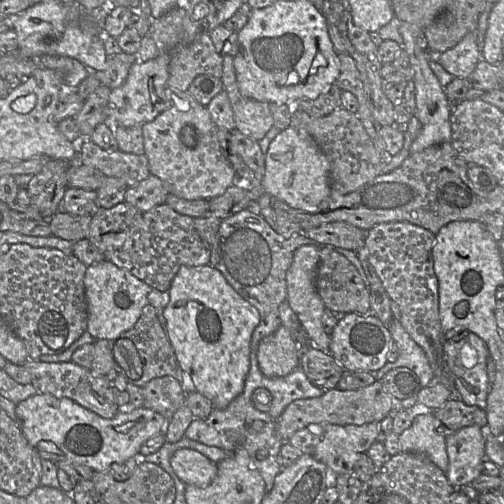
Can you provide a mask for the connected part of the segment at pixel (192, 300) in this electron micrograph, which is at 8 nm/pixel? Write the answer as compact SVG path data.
M210 264L181 266L168 292L170 300L164 309L166 334L176 359L183 372L190 377L196 391L208 398L213 408L223 410L244 390L250 370L252 333L260 322L259 311L240 296L223 274Z

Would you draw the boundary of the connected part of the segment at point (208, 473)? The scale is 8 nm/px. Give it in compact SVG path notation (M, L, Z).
M181 448L175 451L170 464L186 485L207 487L217 474L217 463L192 449Z

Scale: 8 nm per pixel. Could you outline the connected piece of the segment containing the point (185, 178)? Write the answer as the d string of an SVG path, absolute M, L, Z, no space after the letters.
M167 87L165 94L169 107L152 121L141 125L144 152L148 159L150 173L167 184L170 194L183 199L209 200L222 195L231 185L235 184L236 172L219 144L218 127L213 122L208 109L197 102L188 91Z

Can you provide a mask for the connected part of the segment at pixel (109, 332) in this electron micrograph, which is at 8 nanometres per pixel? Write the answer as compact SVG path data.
M108 259L87 266L84 285L88 307L87 331L96 340L115 339L130 330L140 318L143 307L149 303L147 297L153 289Z

